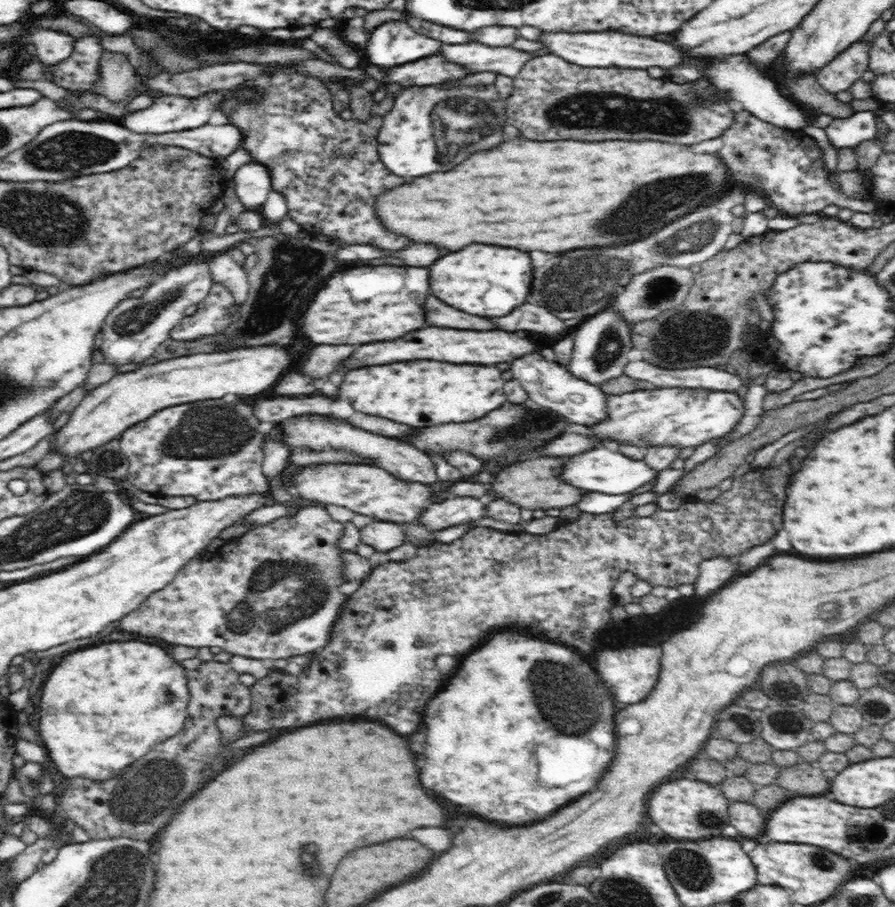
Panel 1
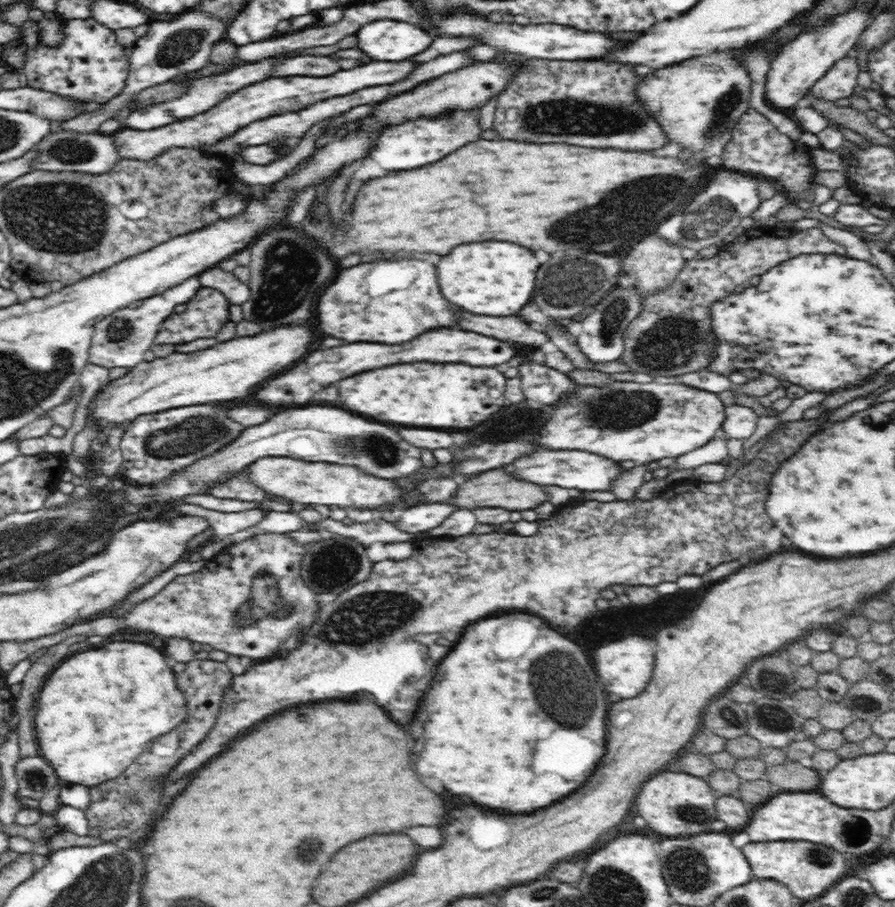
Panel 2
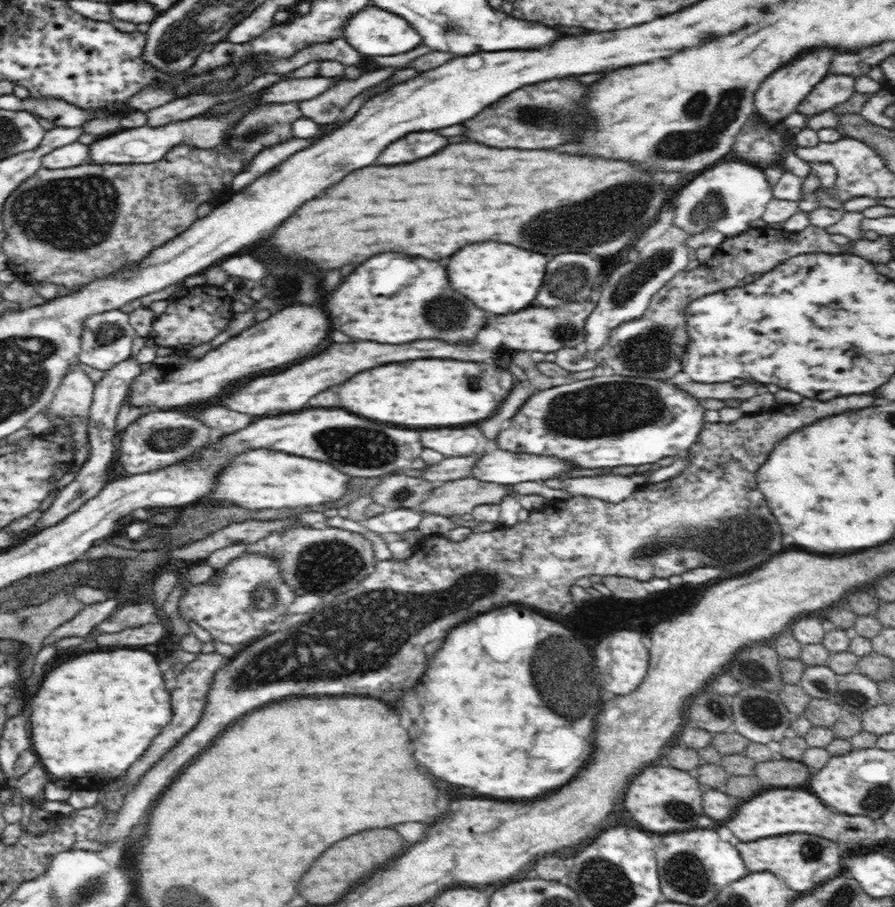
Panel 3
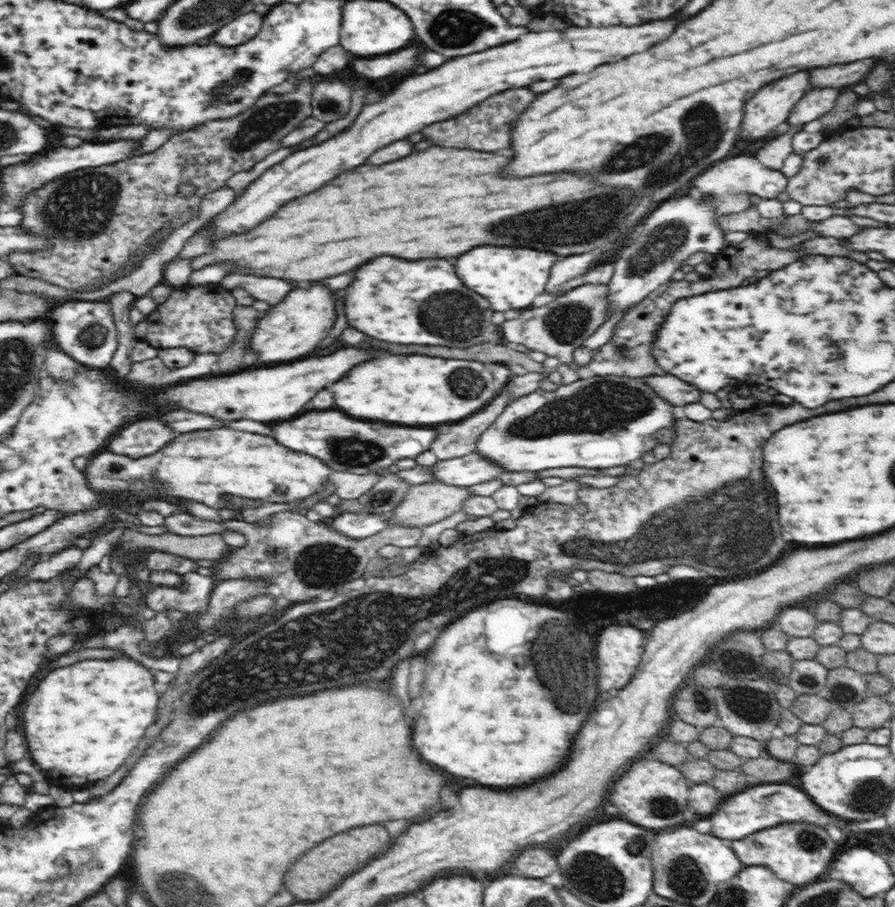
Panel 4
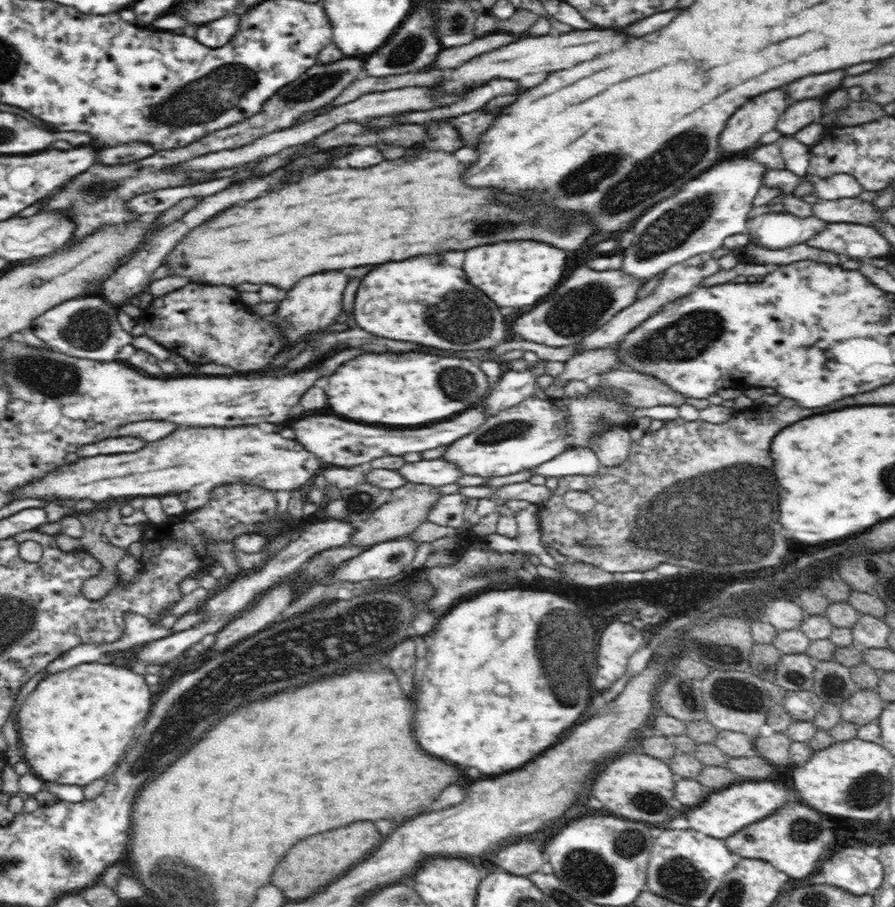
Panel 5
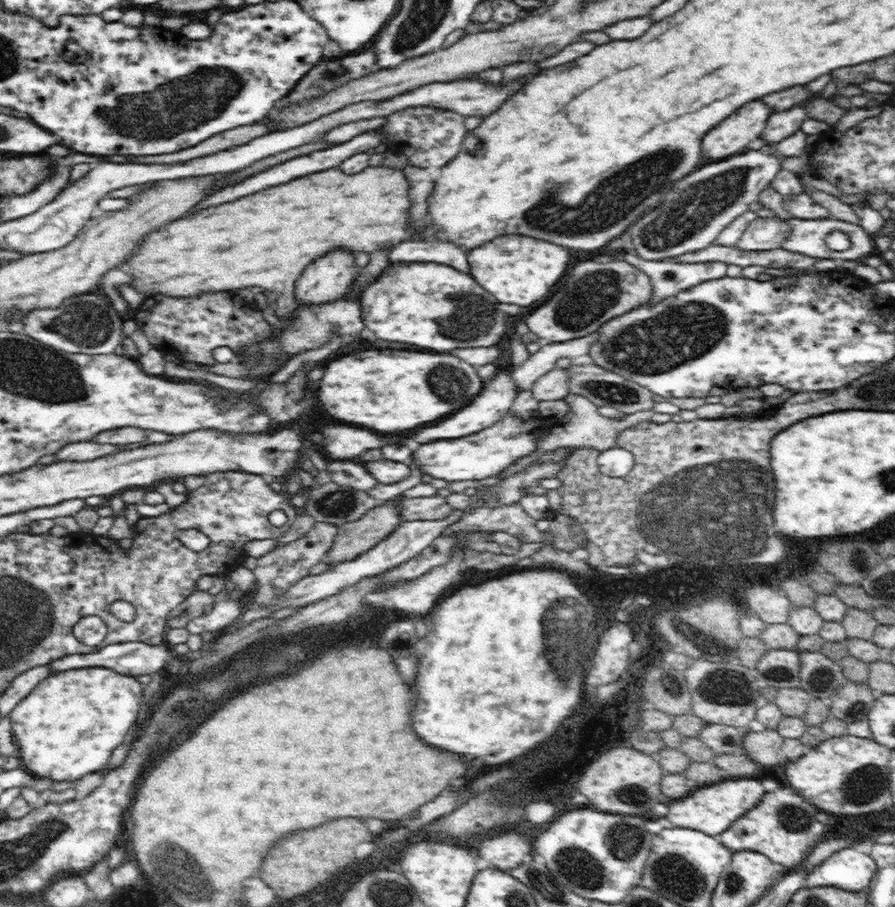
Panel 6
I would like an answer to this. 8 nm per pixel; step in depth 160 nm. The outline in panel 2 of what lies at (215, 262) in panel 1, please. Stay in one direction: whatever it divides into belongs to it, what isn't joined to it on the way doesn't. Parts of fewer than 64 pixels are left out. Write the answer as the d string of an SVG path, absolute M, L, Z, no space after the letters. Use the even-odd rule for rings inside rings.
M219 266L201 272L198 276L202 288L214 288L231 302L241 305L250 300L251 291L248 284L234 277L231 272L224 272Z

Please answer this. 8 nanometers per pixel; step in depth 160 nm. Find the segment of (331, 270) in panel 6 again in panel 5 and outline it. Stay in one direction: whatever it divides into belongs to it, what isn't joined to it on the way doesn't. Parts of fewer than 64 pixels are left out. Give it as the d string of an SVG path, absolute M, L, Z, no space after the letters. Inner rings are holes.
M318 272L316 276L306 276L304 280L300 280L300 284L296 284L278 305L278 324L284 328L286 342L296 344L304 340L306 334L328 328L334 322L334 318L342 312L342 296L346 284L348 276L342 272Z

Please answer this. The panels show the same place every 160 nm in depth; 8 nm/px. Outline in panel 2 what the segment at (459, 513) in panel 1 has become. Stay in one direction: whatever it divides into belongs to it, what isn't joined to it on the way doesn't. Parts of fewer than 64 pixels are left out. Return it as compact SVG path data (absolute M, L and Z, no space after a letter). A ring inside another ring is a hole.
M446 502L415 505L405 509L400 519L392 524L401 532L427 536L430 530L440 526L456 510L456 507L446 504Z

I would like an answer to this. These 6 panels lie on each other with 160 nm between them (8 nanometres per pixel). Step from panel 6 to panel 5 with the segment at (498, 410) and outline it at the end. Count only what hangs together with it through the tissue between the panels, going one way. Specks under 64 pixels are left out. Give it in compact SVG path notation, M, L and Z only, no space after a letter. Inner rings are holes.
M485 401L472 406L460 416L448 420L448 422L438 422L428 428L418 428L418 430L384 430L384 428L374 428L374 426L364 426L348 420L340 420L334 416L314 416L314 418L304 418L292 424L296 432L296 440L304 444L306 450L314 452L322 462L334 464L334 467L348 468L351 466L364 465L364 462L371 462L380 456L402 456L408 452L424 452L439 446L448 446L460 437L474 432L481 424L488 420Z

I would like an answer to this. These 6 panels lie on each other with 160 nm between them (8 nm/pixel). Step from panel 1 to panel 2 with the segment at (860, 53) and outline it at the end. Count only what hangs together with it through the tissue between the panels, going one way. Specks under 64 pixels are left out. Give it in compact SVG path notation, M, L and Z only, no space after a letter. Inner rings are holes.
M842 58L833 64L831 70L823 78L816 82L810 90L810 96L828 102L850 98L856 92L857 77L860 72L857 58Z

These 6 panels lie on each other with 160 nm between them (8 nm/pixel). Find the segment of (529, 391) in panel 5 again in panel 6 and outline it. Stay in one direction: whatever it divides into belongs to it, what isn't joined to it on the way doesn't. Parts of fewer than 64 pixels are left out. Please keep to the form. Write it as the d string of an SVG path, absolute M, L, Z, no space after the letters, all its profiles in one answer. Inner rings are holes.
M632 256L630 264L640 268L650 277L654 287L651 302L660 302L670 298L681 291L696 287L706 280L714 280L726 276L729 264L721 260L710 262L679 263L672 262L646 262L646 260ZM598 333L562 343L547 344L539 341L527 343L525 346L530 356L522 363L520 369L511 372L513 381L522 391L529 390L542 374L556 368L556 360L564 356L574 358L574 356L586 354L588 346L594 342L596 336Z

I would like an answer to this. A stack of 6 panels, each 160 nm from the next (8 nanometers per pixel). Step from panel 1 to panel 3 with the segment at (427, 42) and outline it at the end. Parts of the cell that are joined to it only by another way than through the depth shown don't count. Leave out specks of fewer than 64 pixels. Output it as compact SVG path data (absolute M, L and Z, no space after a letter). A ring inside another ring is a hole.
M372 4L356 12L347 24L344 38L348 40L350 46L354 46L360 54L366 56L394 56L400 52L410 52L422 42L420 34L408 26L409 23L405 19Z

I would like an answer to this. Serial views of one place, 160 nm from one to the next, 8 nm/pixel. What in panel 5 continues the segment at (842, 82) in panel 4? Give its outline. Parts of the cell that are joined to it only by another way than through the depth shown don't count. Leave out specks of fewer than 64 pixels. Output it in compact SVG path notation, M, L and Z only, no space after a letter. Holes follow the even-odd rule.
M834 70L834 72L826 72L826 74L814 74L814 76L800 78L786 86L788 96L792 96L792 104L798 100L808 100L812 96L822 96L824 92L834 90L842 78L846 78L844 70Z

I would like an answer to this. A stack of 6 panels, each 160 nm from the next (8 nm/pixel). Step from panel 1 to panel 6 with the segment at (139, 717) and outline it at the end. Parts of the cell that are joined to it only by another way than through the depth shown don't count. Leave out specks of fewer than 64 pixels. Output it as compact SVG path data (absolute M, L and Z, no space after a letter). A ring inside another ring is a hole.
M80 668L66 670L40 682L16 708L10 711L10 728L20 748L24 766L44 778L52 780L84 780L92 772L100 772L122 744L124 736L136 728L138 710L142 704L142 686L132 676L122 676L108 668Z

